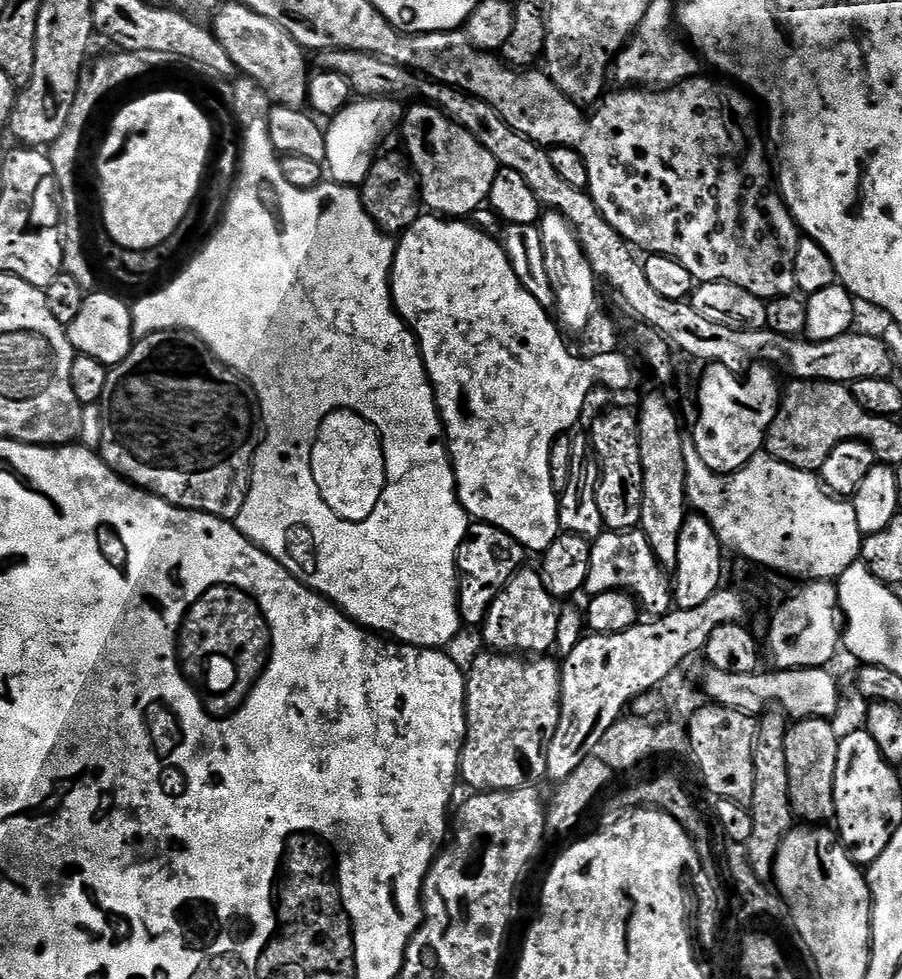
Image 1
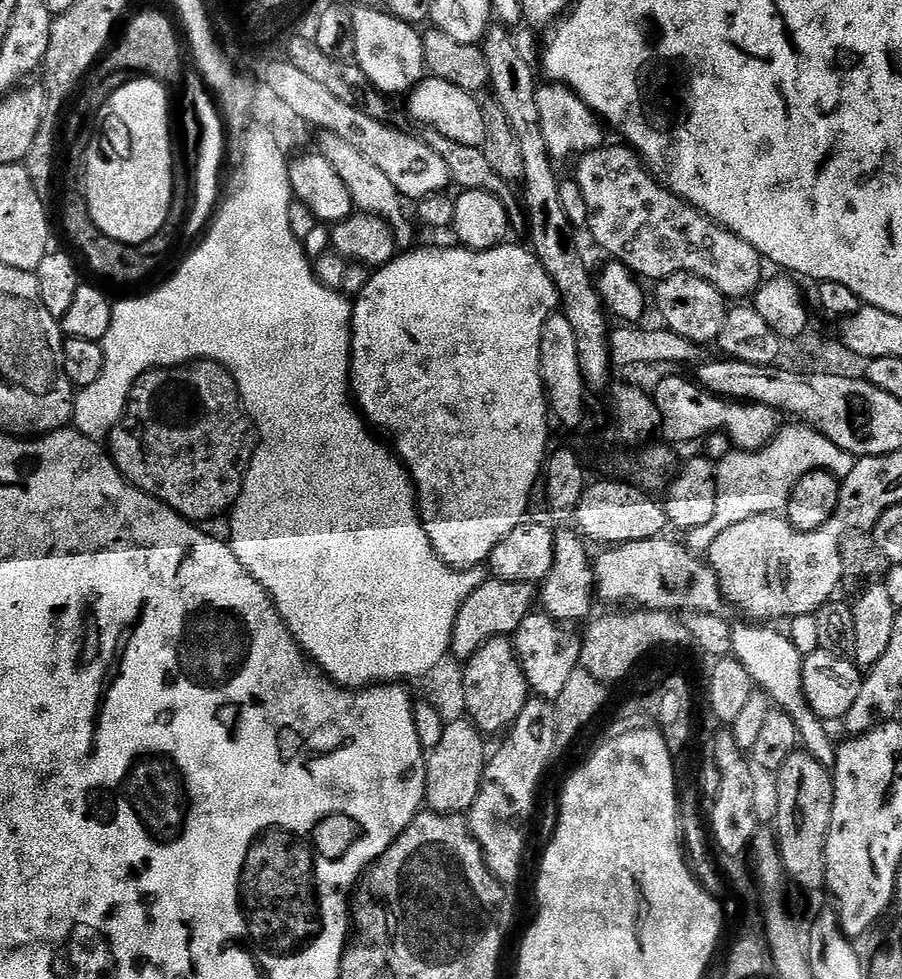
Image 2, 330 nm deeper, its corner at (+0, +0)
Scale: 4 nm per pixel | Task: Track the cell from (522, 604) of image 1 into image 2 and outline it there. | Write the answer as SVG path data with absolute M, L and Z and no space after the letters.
M495 636L479 648L463 665L466 696L466 716L481 733L500 732L511 728L522 714L530 699L530 689L520 661L516 659L516 646L509 637Z

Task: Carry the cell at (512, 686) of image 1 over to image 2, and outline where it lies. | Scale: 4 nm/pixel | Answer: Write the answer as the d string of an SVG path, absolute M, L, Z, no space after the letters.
M463 718L444 725L442 740L426 756L428 769L424 783L424 798L427 807L434 812L464 814L478 798L480 783L484 777L486 751L479 728L471 720Z

